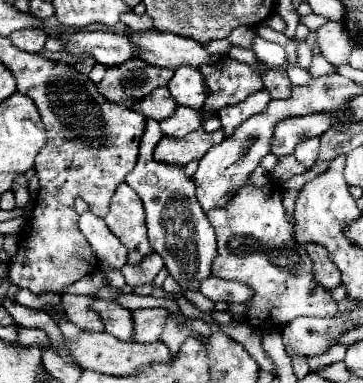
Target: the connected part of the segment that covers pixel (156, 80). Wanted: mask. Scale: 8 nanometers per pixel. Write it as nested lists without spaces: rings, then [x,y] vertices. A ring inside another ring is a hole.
[[[129,59],[119,67],[107,67],[103,81],[99,83],[99,91],[105,99],[131,107],[135,99],[145,97],[157,87],[165,87],[173,71],[167,67],[155,67],[141,59]]]

